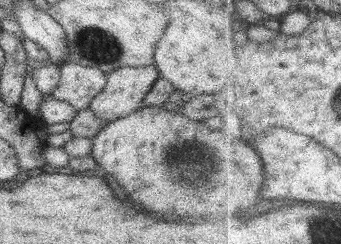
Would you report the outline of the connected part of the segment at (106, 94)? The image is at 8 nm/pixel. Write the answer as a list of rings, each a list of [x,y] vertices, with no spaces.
[[[153,64],[114,69],[106,74],[103,90],[90,101],[88,108],[107,122],[125,117],[140,108],[144,95],[159,77]]]

